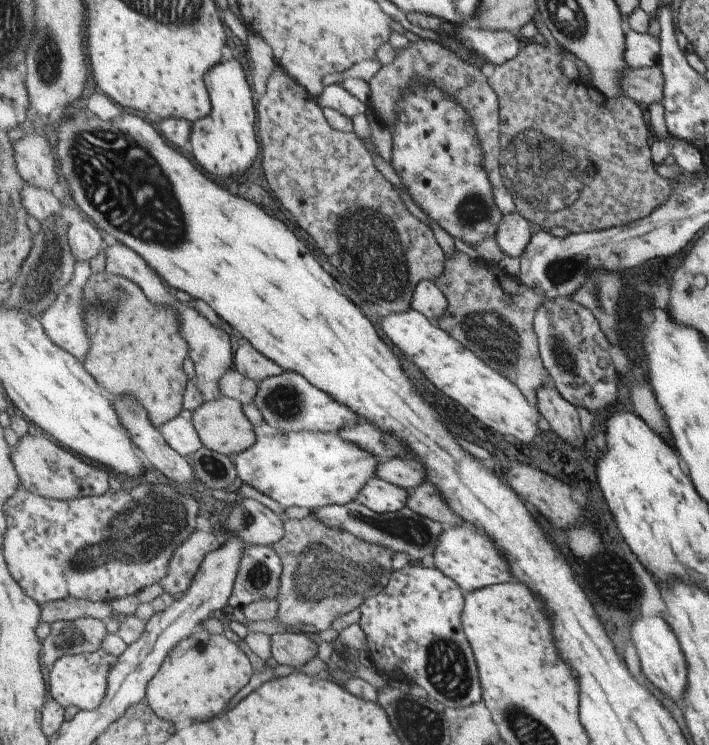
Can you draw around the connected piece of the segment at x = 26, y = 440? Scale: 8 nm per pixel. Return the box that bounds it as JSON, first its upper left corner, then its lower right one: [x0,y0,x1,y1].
[11,433,113,501]

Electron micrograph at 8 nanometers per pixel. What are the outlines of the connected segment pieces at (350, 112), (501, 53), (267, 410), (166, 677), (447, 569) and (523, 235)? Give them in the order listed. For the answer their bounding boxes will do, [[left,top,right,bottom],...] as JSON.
[[315,84,369,118],[459,25,519,69],[234,371,380,510],[146,627,256,720],[434,524,511,594],[494,213,535,259]]

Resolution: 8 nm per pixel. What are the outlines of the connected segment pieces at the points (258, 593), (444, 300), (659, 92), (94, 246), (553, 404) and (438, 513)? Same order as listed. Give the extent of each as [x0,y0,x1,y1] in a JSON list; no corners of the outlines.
[[229,545,283,609],[411,279,450,322],[621,65,665,107],[67,219,101,262],[537,385,585,446],[409,484,463,524]]

